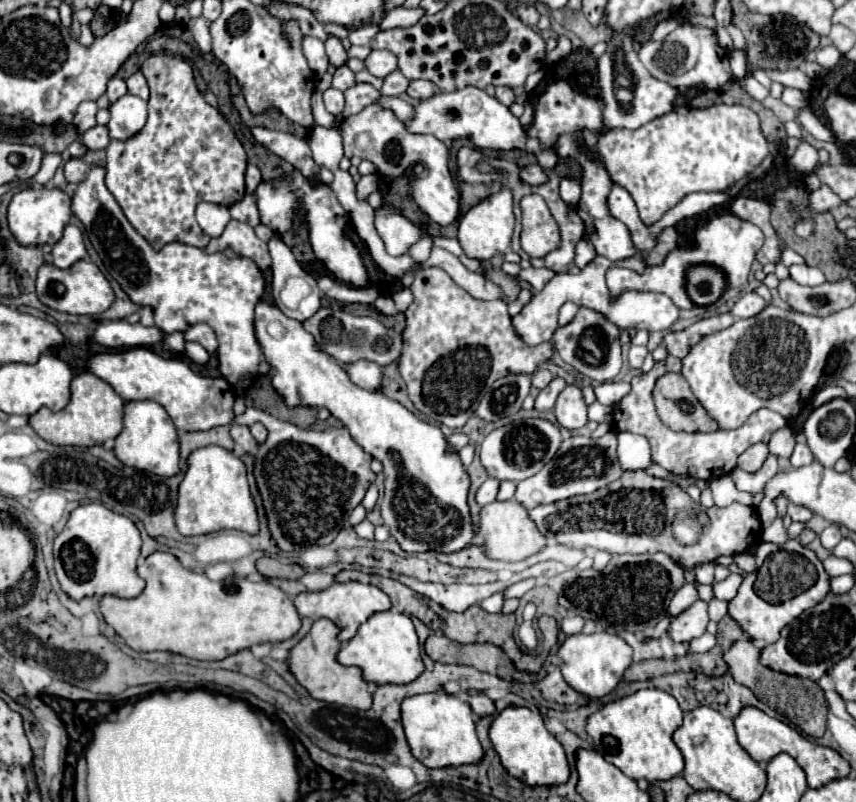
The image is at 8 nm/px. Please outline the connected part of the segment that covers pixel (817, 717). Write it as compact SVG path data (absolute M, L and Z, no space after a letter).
M743 637L737 643L733 643L733 647L725 653L725 661L729 665L729 673L733 675L733 679L737 683L749 687L759 701L765 701L771 709L785 715L803 733L813 735L813 737L823 737L825 727L827 727L829 707L827 707L827 701L825 701L819 685L811 679L773 671L773 669L759 663L759 655L761 655L761 647L755 641L751 641L749 637Z

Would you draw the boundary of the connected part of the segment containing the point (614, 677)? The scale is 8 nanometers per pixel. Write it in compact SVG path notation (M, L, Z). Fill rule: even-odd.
M579 633L579 635L567 637L567 641L559 647L557 657L561 659L561 673L573 689L577 689L589 697L605 697L619 685L619 681L623 679L623 673L633 663L633 649L619 635L609 635L609 633L583 635L583 633Z

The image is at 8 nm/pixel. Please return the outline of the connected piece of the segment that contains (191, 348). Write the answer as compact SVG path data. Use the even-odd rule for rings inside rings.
M191 341L185 343L185 355L187 355L193 363L199 363L199 365L205 365L205 363L209 361L209 357L211 357L199 343L191 343Z

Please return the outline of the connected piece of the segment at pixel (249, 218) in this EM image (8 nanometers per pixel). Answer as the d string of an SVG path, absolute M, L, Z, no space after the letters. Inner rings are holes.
M247 193L241 201L237 201L235 205L229 207L229 213L231 213L233 219L243 221L243 223L247 223L251 227L261 225L261 217L257 213L257 195Z

